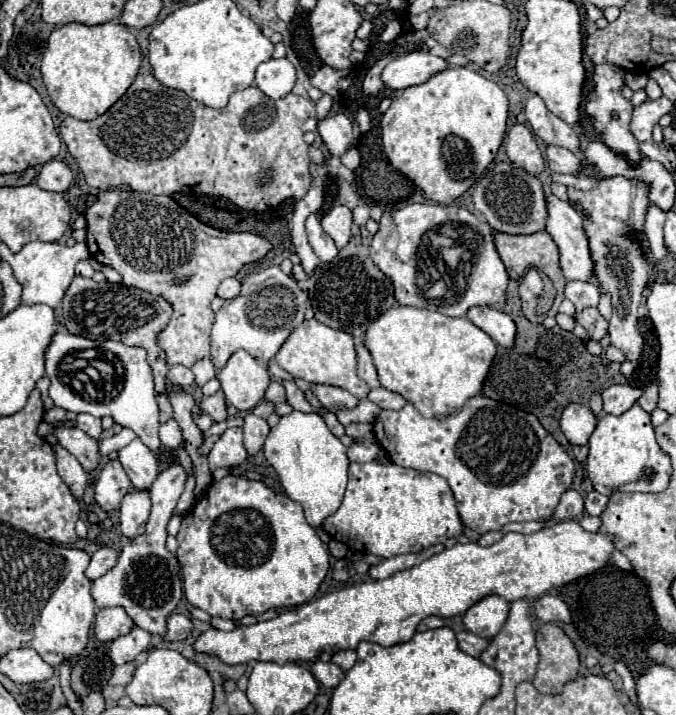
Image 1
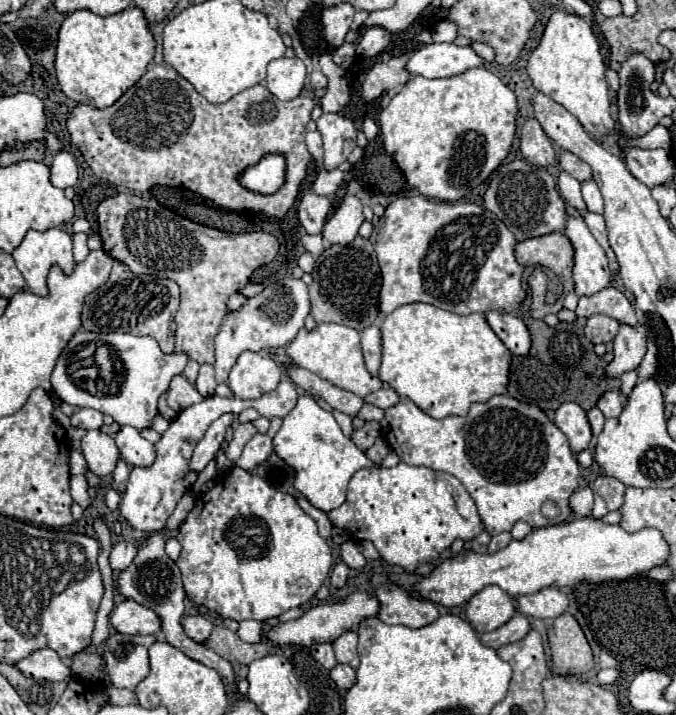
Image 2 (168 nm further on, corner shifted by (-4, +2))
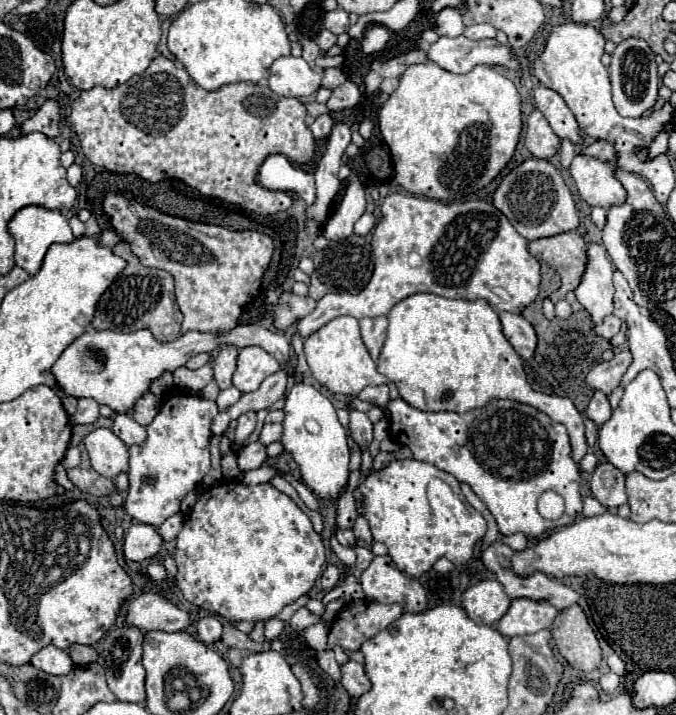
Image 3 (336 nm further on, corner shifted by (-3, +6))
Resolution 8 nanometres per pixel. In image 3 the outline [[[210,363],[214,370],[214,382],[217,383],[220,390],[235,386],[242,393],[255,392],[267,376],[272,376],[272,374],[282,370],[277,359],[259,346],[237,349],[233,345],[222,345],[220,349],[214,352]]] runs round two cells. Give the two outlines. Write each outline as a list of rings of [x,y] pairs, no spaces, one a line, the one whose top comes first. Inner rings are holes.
[[[222,345],[214,352],[211,367],[214,370],[214,382],[220,390],[226,390],[232,386],[232,376],[236,369],[236,361],[239,349],[233,345]]]
[[[259,346],[239,349],[232,386],[242,393],[255,392],[267,378],[282,370],[277,359]]]

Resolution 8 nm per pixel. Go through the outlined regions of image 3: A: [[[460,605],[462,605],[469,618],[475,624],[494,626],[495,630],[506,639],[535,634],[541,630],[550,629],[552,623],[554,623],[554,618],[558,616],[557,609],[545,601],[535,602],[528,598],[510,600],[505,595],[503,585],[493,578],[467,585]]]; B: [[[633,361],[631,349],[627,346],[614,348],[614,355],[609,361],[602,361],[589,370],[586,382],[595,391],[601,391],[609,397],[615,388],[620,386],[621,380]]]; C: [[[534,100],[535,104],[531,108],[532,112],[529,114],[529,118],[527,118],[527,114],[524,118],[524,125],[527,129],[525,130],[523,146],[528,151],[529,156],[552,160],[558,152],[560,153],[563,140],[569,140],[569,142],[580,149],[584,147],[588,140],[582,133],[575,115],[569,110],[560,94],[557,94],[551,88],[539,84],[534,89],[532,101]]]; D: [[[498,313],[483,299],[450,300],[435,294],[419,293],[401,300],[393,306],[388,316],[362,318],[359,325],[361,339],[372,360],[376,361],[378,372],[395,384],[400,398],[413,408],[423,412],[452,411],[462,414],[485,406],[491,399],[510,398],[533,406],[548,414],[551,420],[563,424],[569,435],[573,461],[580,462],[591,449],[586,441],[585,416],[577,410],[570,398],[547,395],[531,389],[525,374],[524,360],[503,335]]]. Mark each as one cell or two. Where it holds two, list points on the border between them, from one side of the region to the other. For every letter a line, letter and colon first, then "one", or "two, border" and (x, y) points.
A: two, border (511, 600), (510, 606), (494, 625)
B: one
C: two, border (533, 107), (544, 117), (552, 131), (561, 141)
D: two, border (386, 316), (386, 336), (378, 353), (377, 360)

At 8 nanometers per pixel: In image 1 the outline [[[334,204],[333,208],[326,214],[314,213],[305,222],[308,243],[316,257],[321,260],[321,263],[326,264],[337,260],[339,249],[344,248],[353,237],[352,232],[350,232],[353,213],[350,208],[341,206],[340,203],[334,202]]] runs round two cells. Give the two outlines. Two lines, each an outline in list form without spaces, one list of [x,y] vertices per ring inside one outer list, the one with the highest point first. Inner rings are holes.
[[[334,202],[334,204],[329,212],[320,215],[320,222],[324,232],[332,238],[338,249],[342,249],[353,237],[350,232],[353,213],[350,208],[341,206],[340,203]]]
[[[320,214],[310,215],[305,222],[305,228],[308,243],[316,257],[321,260],[321,263],[329,264],[337,260],[339,249],[336,243],[332,241],[332,238],[322,229]]]

